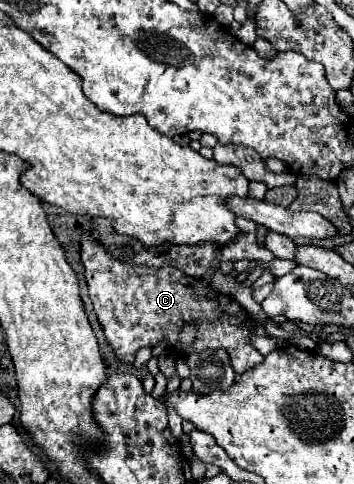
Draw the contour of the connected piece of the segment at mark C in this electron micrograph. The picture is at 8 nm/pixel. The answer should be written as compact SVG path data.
M90 234L82 236L82 264L86 268L90 300L104 334L120 360L132 364L136 352L142 346L154 346L160 336L166 336L170 346L180 344L182 356L202 348L226 348L236 374L242 374L264 360L264 356L248 342L250 330L246 328L246 320L250 320L250 316L232 296L202 286L198 278L186 276L172 266L156 270L122 264L108 256L104 248L92 248L92 242L94 238Z

